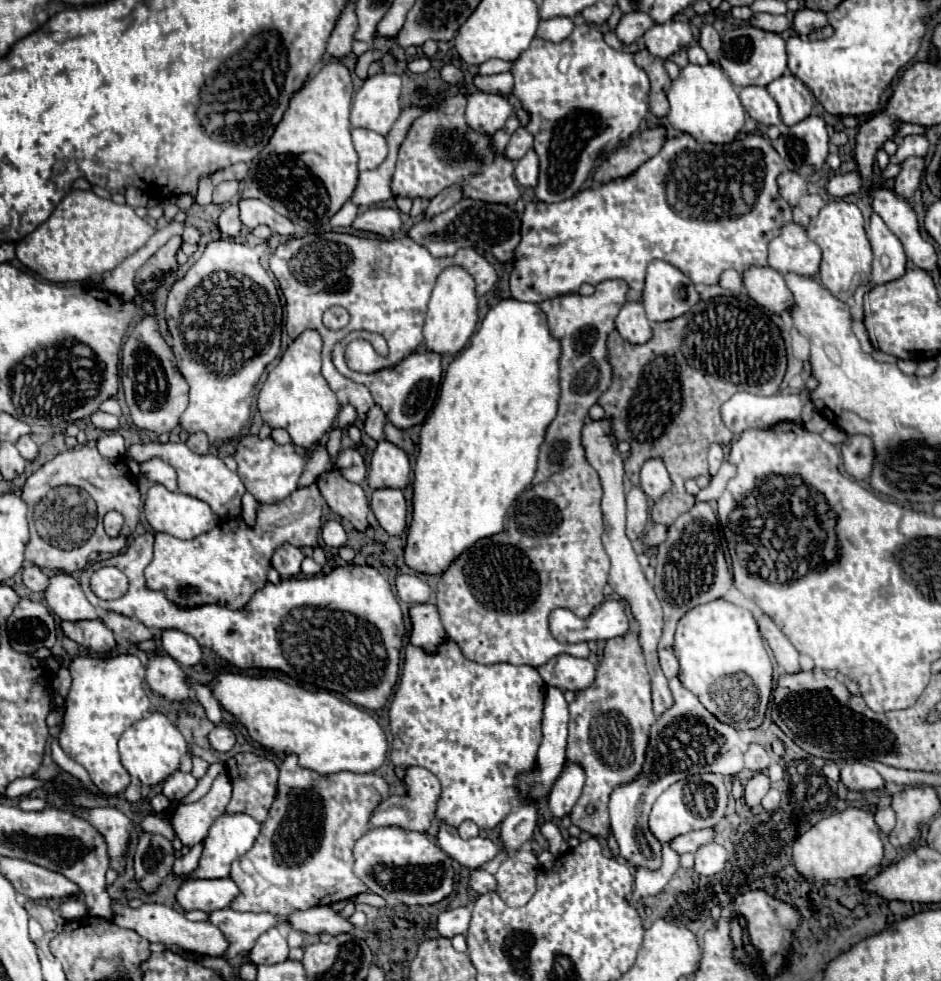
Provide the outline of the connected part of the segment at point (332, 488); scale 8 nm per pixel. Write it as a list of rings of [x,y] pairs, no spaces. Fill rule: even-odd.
[[[325,472],[325,476],[319,476],[317,486],[319,486],[321,496],[325,498],[327,506],[335,514],[349,520],[355,526],[355,530],[359,530],[359,532],[367,530],[369,502],[367,502],[365,490],[359,484],[345,480],[341,472]]]

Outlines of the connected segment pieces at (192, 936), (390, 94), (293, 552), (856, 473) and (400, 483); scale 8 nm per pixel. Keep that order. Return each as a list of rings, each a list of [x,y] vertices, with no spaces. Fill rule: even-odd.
[[[113,904],[115,908],[115,924],[121,928],[129,928],[135,930],[141,938],[149,940],[149,942],[163,942],[163,944],[177,944],[179,948],[187,950],[187,952],[197,952],[201,956],[213,956],[213,958],[221,958],[225,956],[227,948],[229,948],[229,940],[223,936],[223,932],[213,926],[211,922],[191,922],[187,920],[181,912],[175,912],[173,908],[167,908],[163,904],[143,904],[141,908],[129,908],[123,904]]]
[[[373,74],[355,92],[351,104],[351,124],[387,134],[401,112],[401,78],[397,74]]]
[[[281,544],[273,554],[271,566],[281,574],[281,578],[293,578],[301,572],[299,566],[301,566],[303,558],[305,558],[305,554],[301,548],[291,546],[291,544]]]
[[[865,434],[847,436],[847,440],[841,446],[843,462],[847,474],[851,474],[857,480],[869,480],[875,464],[875,448],[873,440]]]
[[[381,440],[371,456],[369,486],[371,488],[405,488],[409,482],[407,452],[389,440]]]

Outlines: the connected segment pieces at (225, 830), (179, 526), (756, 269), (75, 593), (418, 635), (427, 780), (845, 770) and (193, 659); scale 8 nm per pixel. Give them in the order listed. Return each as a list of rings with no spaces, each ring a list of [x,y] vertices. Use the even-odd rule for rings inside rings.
[[[223,814],[219,816],[213,826],[209,828],[207,838],[203,840],[203,854],[199,860],[199,866],[191,872],[185,874],[185,880],[195,880],[195,878],[227,878],[231,862],[241,858],[255,842],[259,834],[259,822],[253,820],[247,814]]]
[[[153,484],[149,488],[143,512],[145,512],[145,518],[155,532],[165,532],[165,534],[171,534],[171,536],[181,538],[181,540],[201,536],[201,534],[205,534],[217,526],[217,516],[213,516],[209,504],[205,504],[203,500],[185,496],[181,492],[169,492],[161,484]]]
[[[751,266],[741,274],[745,292],[769,312],[781,314],[793,304],[791,292],[785,286],[783,276],[771,266]]]
[[[55,572],[49,576],[47,588],[41,592],[47,600],[49,610],[61,620],[95,620],[99,618],[97,610],[85,598],[79,582],[65,572]]]
[[[431,602],[413,604],[409,610],[411,618],[411,644],[433,652],[441,640],[445,640],[445,628],[441,624],[437,606]]]
[[[411,766],[405,772],[405,782],[409,784],[409,790],[403,804],[377,806],[369,820],[373,828],[395,826],[413,832],[425,832],[429,828],[433,820],[435,804],[441,794],[437,776],[431,774],[429,770]]]
[[[859,760],[841,764],[841,782],[851,790],[881,790],[885,786],[879,772]]]
[[[163,630],[161,632],[163,650],[173,656],[181,666],[195,666],[201,660],[201,646],[189,634],[181,630]]]

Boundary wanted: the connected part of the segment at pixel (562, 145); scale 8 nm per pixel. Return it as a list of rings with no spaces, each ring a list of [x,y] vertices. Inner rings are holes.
[[[579,24],[575,26],[575,30],[571,32],[569,38],[565,38],[563,42],[549,42],[549,40],[543,40],[543,38],[535,38],[529,52],[523,52],[519,60],[515,60],[515,64],[511,66],[511,74],[515,78],[515,88],[513,88],[513,94],[523,102],[523,108],[531,114],[531,122],[527,124],[529,132],[535,136],[535,152],[539,154],[539,162],[541,162],[541,174],[539,174],[539,184],[535,186],[535,196],[537,200],[541,202],[563,202],[571,196],[575,196],[581,188],[581,184],[587,180],[593,164],[595,164],[595,158],[603,152],[611,152],[621,140],[627,140],[641,124],[641,120],[645,118],[647,114],[647,104],[645,104],[645,98],[649,94],[649,78],[647,74],[635,66],[633,62],[633,54],[625,54],[625,52],[617,52],[613,50],[605,40],[603,40],[603,32],[595,26],[595,24]]]

